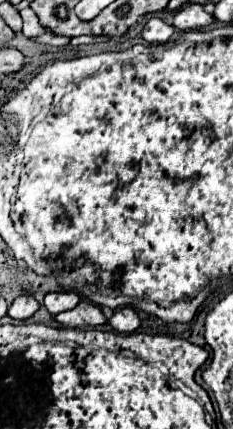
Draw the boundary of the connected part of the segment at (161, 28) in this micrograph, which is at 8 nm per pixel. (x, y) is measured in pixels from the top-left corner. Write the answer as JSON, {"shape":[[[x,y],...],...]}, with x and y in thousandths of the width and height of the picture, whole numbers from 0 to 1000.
{"shape":[[[652,37],[627,56],[618,56],[618,70],[609,70],[609,89],[635,98],[635,103],[704,103],[721,98],[721,89],[747,79],[747,65],[730,56],[712,56],[704,47]]]}

